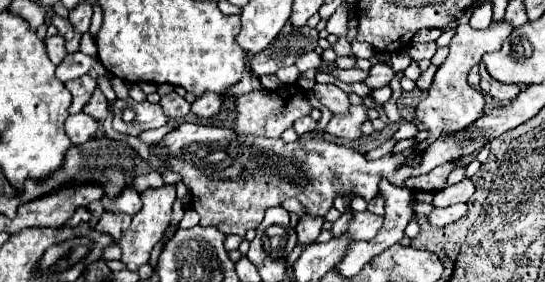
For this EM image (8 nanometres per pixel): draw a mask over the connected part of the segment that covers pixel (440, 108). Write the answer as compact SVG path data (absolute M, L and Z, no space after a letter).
M505 19L493 21L487 29L473 29L471 25L457 27L457 33L449 45L449 49L451 49L449 57L435 73L435 79L433 79L433 85L429 89L427 99L423 99L417 105L417 119L423 121L425 129L429 131L429 139L419 143L421 149L427 147L431 141L435 141L441 133L455 133L459 129L465 129L483 113L483 107L485 107L483 93L473 89L467 83L467 73L473 65L477 65L481 61L481 57L487 51L497 51L503 45L503 41L509 37L511 31L513 31L513 27L509 27L509 23L505 23Z

